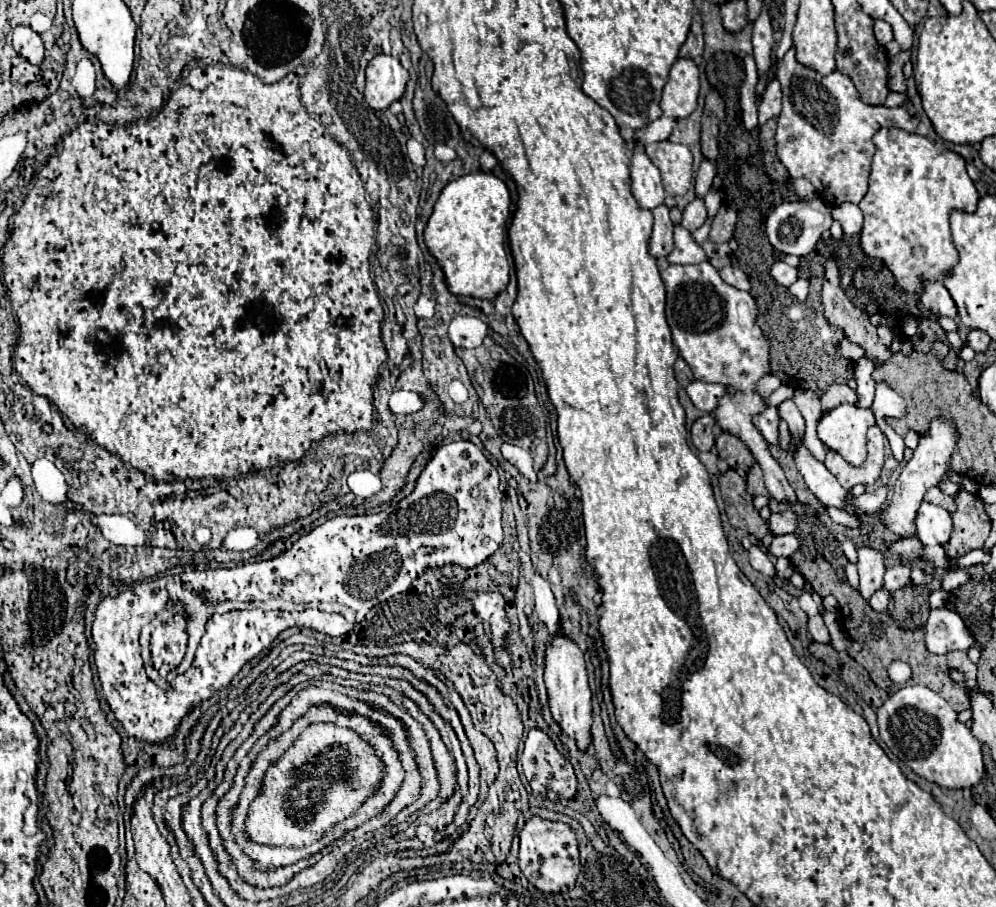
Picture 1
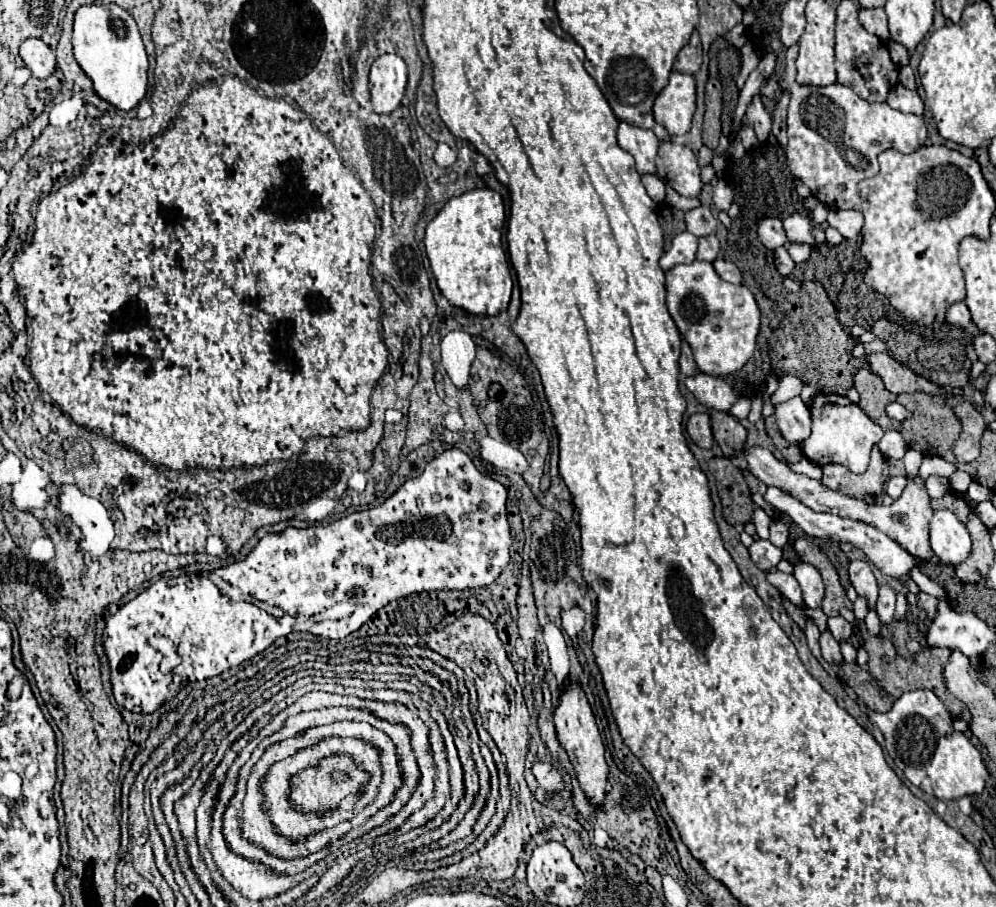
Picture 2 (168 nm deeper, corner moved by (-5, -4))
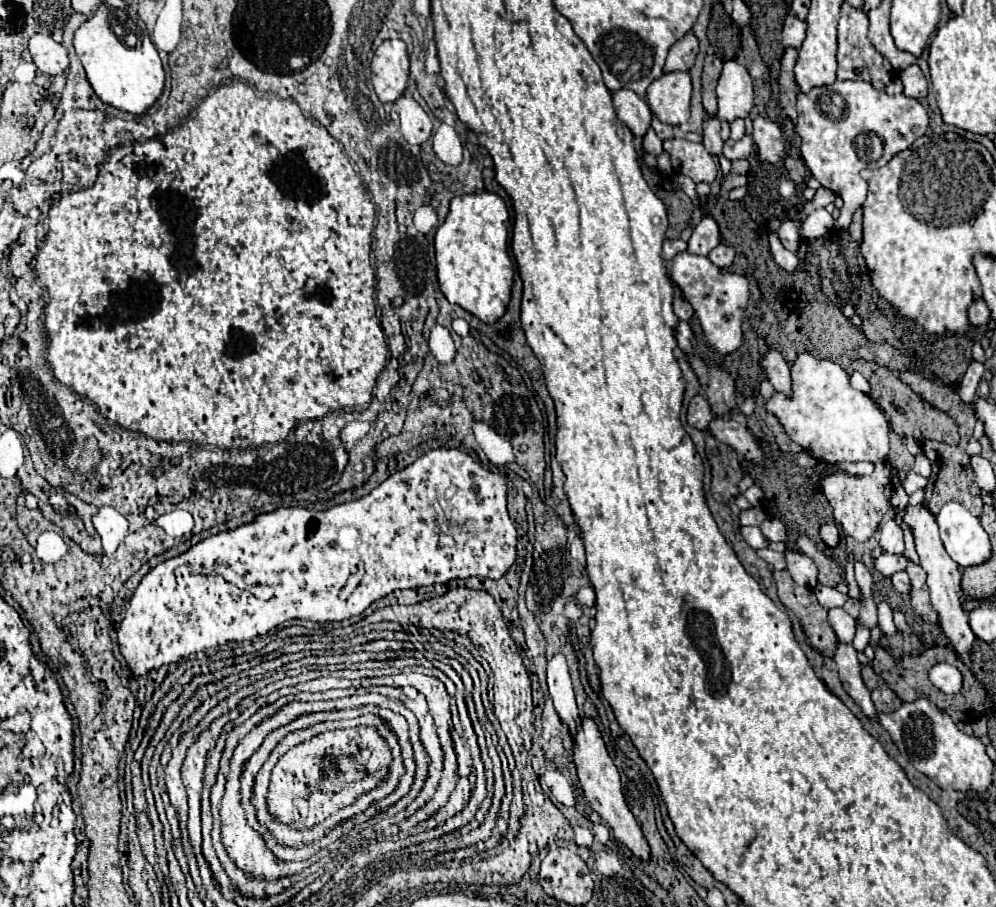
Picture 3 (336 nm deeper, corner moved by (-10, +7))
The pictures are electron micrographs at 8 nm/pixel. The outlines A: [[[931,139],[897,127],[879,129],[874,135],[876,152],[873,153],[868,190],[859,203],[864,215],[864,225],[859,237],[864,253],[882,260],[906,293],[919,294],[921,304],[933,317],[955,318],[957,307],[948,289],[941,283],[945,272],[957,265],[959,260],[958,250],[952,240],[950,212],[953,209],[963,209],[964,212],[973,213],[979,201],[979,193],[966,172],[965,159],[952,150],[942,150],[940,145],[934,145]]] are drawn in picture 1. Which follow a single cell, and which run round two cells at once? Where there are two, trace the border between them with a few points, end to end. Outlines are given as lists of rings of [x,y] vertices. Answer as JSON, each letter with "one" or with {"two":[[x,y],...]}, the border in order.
{"A":{"two":[[940,282],[923,277],[920,280],[919,293]]}}

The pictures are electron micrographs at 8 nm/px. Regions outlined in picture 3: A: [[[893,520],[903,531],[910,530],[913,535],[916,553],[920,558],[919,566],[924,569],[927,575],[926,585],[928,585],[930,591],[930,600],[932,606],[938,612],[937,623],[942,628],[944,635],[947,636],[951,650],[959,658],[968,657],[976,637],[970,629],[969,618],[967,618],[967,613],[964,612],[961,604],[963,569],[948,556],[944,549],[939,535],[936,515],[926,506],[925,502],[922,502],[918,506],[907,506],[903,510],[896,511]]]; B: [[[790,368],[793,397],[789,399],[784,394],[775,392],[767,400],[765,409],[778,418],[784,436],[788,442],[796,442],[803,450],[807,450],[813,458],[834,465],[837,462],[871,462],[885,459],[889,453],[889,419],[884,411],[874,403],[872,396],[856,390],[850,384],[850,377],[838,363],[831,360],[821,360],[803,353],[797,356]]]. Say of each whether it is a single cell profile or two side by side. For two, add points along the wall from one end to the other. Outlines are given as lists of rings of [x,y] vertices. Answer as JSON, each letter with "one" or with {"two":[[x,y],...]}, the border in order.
{"A":"one","B":"one"}

